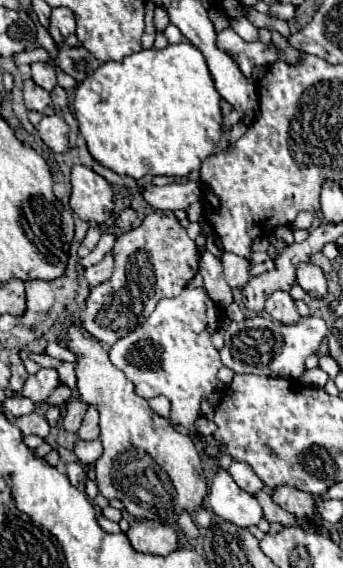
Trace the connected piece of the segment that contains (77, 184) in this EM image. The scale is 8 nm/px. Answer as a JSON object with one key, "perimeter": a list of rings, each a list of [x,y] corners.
{"perimeter":[[[73,165],[69,205],[79,215],[79,219],[101,225],[113,213],[113,189],[93,169]]]}

